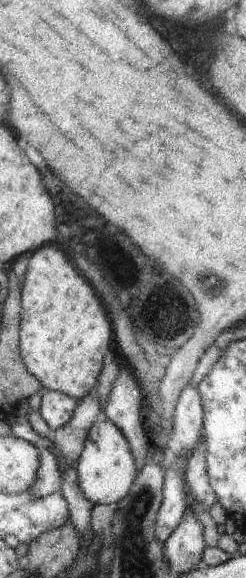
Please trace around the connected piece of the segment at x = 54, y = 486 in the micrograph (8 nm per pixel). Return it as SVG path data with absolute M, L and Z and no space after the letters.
M40 451L40 466L37 470L36 480L30 486L31 493L37 498L42 498L58 493L62 486L63 474L57 467L57 460L52 452Z

